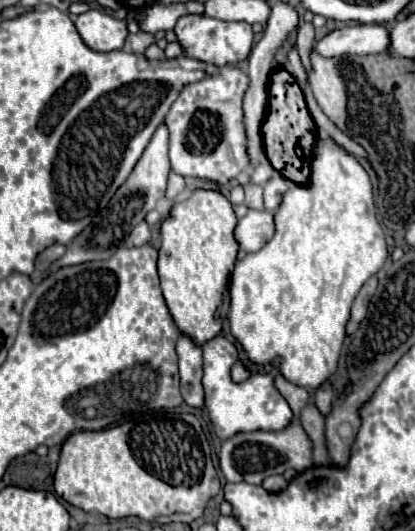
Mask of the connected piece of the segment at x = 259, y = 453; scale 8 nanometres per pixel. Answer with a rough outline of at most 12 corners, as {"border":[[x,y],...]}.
{"border":[[275,378],[294,417],[283,431],[237,433],[221,441],[227,481],[261,485],[287,467],[311,467],[301,427],[302,387]]}

